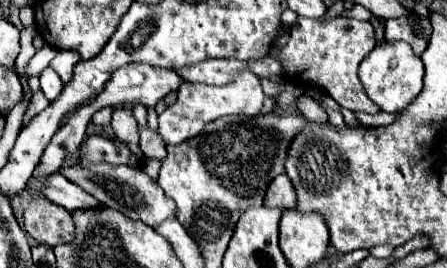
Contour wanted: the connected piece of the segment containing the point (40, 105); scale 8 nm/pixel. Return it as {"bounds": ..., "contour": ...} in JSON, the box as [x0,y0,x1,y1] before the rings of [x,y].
{"bounds":[23,91,49,125],"contour":[[[37,91],[35,95],[33,95],[33,99],[31,99],[31,103],[29,103],[29,109],[27,109],[27,117],[25,117],[25,123],[23,125],[27,125],[27,121],[29,119],[33,119],[41,109],[45,109],[49,105],[49,101],[47,101],[47,97],[41,93],[41,91]]]}

